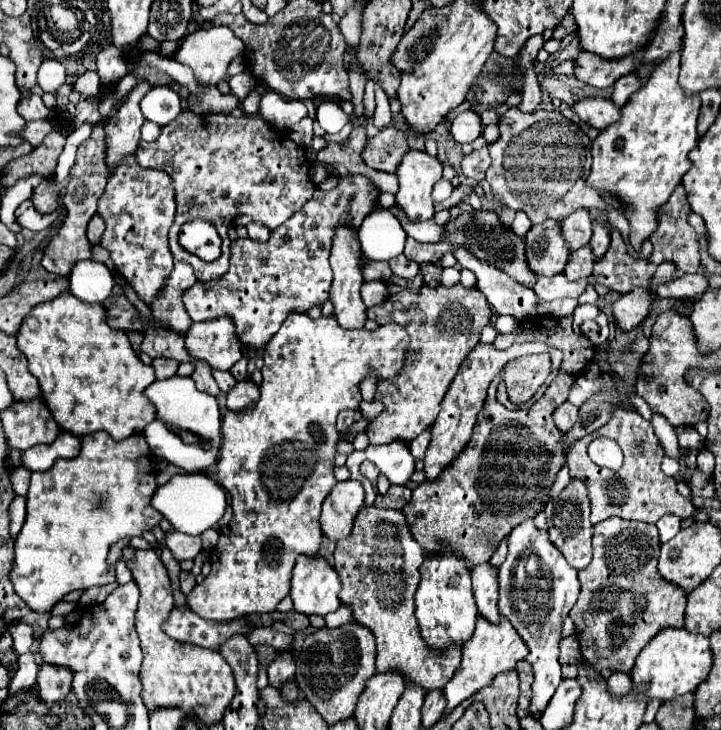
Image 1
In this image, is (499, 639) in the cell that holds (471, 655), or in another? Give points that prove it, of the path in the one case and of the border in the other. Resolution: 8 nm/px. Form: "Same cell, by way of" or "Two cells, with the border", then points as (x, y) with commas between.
Same cell, by way of (486, 651)

